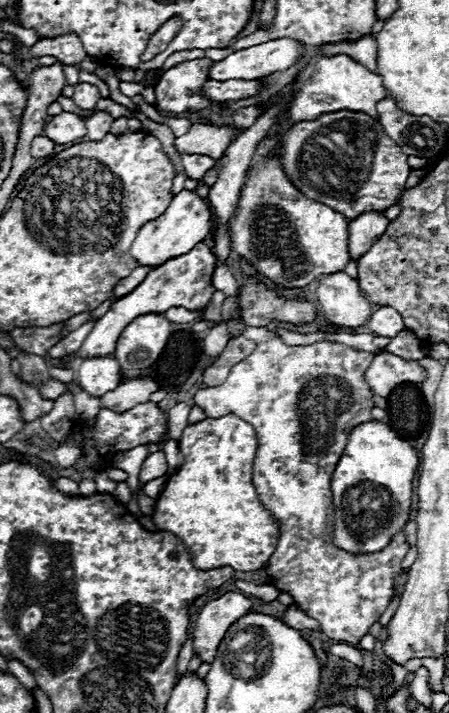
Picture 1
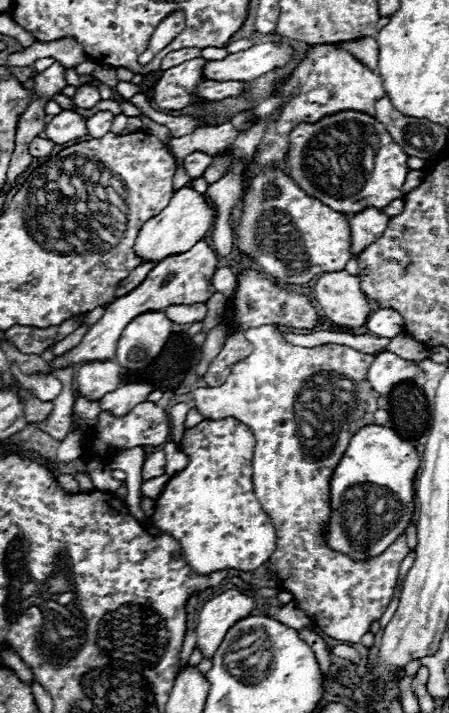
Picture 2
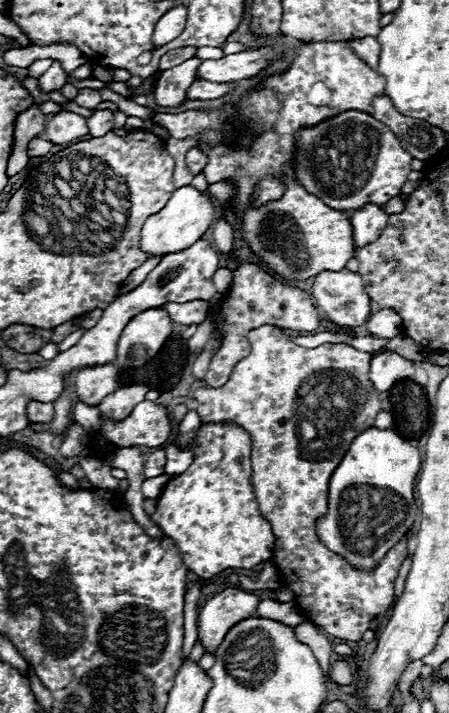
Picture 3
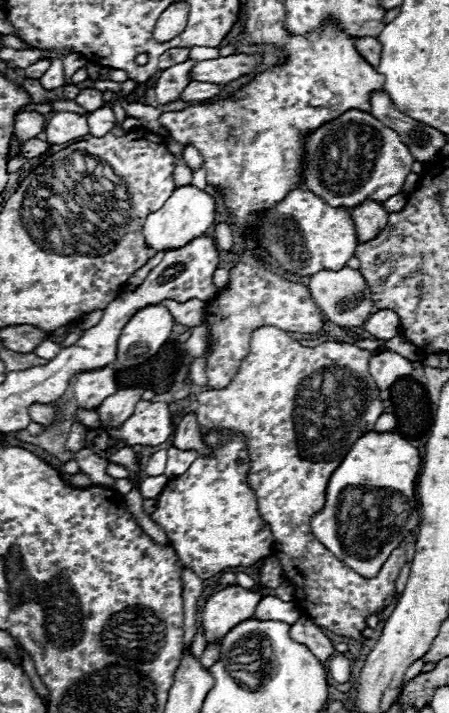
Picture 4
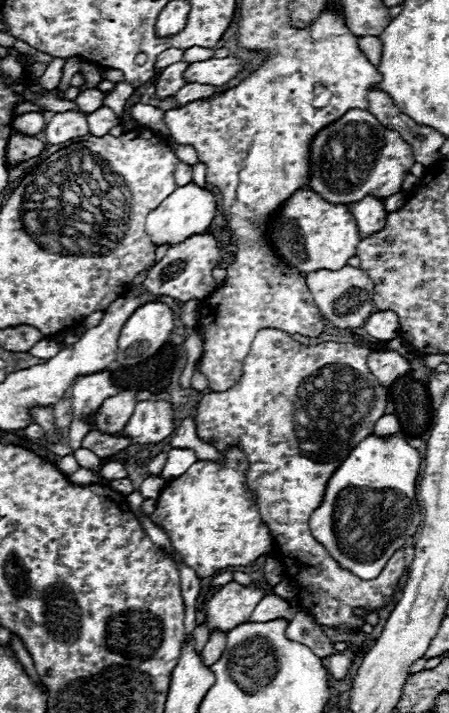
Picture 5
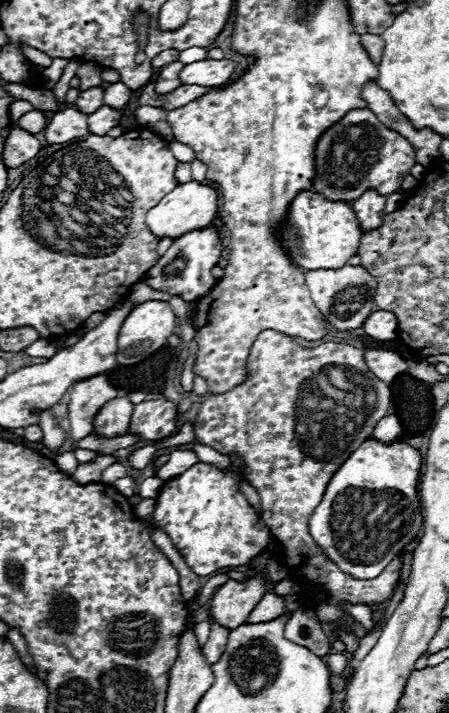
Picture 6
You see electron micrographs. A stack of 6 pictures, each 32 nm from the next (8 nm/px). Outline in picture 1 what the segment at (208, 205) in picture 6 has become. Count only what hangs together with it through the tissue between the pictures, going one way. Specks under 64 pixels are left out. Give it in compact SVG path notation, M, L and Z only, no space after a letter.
M182 190L168 206L168 210L148 222L136 236L136 240L130 246L130 256L138 262L138 266L150 266L158 268L160 264L168 262L170 258L182 256L184 252L190 252L198 242L202 242L212 228L212 210L208 208L206 200L202 200L198 194Z

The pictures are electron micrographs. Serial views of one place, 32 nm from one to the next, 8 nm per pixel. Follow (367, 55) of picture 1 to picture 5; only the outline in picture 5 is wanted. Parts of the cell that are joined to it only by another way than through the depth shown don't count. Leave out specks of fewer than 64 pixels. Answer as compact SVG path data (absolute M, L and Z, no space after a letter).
M362 36L358 40L358 48L364 52L364 56L378 66L380 64L380 56L382 56L382 42L378 36Z

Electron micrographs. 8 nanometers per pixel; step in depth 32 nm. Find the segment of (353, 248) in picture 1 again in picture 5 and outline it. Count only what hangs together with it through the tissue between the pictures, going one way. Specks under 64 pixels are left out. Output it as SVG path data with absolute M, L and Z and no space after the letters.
M366 196L364 200L352 204L350 210L354 214L360 238L372 236L372 232L378 232L386 224L384 202L378 200L378 198L374 198L374 196Z

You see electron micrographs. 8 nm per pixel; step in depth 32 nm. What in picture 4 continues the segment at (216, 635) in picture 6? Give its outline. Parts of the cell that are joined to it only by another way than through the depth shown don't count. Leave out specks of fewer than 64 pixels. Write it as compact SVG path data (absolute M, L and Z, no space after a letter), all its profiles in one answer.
M218 644L218 646L208 646L208 648L204 650L204 654L200 656L200 664L202 664L204 668L210 668L210 666L218 660L218 656L220 656L220 644Z

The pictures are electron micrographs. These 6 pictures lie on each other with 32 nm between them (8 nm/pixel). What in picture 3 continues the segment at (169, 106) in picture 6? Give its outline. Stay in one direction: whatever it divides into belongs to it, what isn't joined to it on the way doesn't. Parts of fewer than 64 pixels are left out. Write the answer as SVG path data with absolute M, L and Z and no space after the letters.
M200 80L200 82L194 82L188 90L188 98L190 100L216 100L216 98L222 98L230 92L236 90L236 84L234 82L224 82L224 84L218 84L218 82L208 82L208 80Z

